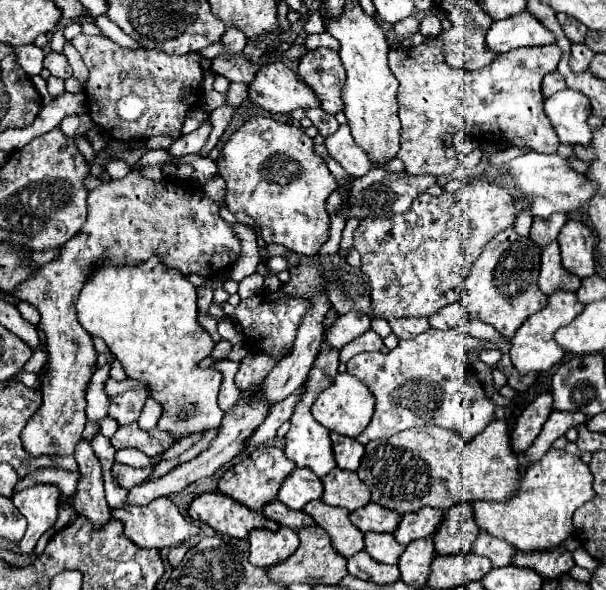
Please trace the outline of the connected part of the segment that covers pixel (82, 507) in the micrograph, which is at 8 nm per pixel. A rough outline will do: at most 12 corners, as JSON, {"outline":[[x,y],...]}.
{"outline":[[77,444],[81,480],[73,508],[99,528],[111,516],[101,460]]}

